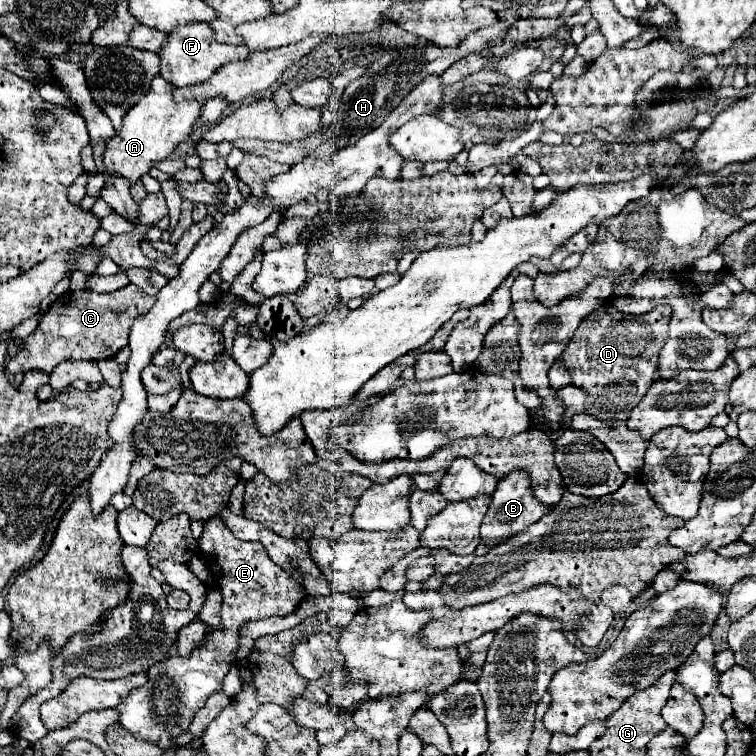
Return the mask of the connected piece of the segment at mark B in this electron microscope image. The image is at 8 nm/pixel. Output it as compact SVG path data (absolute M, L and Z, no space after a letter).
M513 470L505 478L499 480L497 490L493 494L493 500L489 504L489 510L481 522L481 540L483 542L503 542L509 540L513 534L523 532L527 526L537 522L543 514L547 514L549 508L543 506L533 498L533 492L529 488L529 476L523 470Z

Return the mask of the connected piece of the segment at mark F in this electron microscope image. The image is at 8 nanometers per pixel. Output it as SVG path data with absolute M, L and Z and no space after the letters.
M189 24L175 28L171 32L171 40L159 50L159 56L161 56L161 76L177 88L203 84L213 76L213 72L217 72L217 68L223 68L229 62L249 60L249 52L245 46L227 46L217 42L209 24Z

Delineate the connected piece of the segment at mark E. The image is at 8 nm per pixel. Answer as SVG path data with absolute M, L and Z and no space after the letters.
M213 516L205 522L203 534L199 538L199 550L209 562L209 568L223 594L221 628L211 630L205 638L205 644L195 648L191 656L169 656L167 660L157 662L153 668L149 668L147 684L133 688L133 692L117 706L121 714L121 726L125 726L137 738L155 742L163 750L175 748L171 738L183 734L197 710L203 708L205 700L221 690L221 682L227 676L229 666L233 666L237 660L241 628L253 620L287 616L307 596L301 586L299 572L287 574L281 570L267 556L259 542L237 540L219 520L219 516Z

